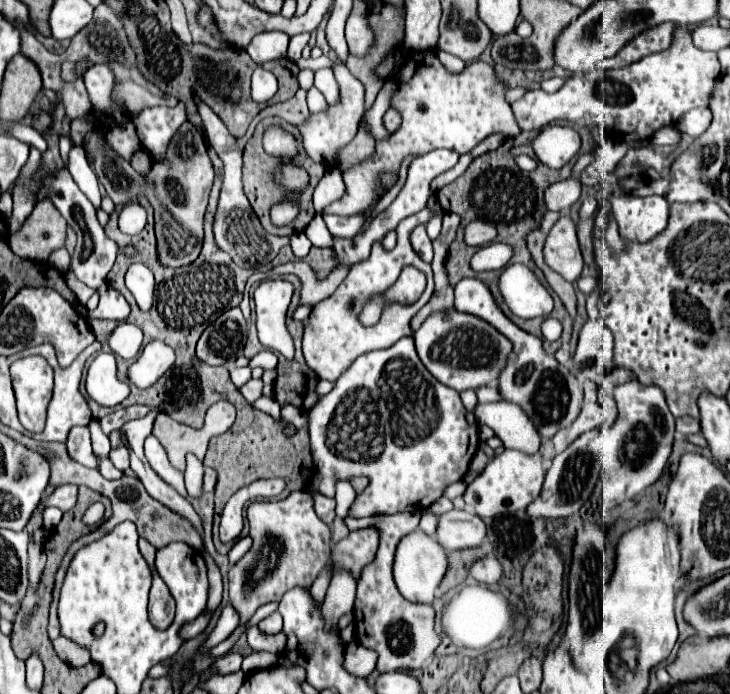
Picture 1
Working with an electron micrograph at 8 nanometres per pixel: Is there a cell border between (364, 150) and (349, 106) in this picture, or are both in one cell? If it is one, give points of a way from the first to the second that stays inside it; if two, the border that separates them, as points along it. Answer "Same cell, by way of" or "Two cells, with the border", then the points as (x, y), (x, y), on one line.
Two cells, with the border (335, 166), (333, 163), (336, 159), (339, 149), (342, 149), (345, 145), (348, 145), (356, 137), (360, 120), (364, 115)

